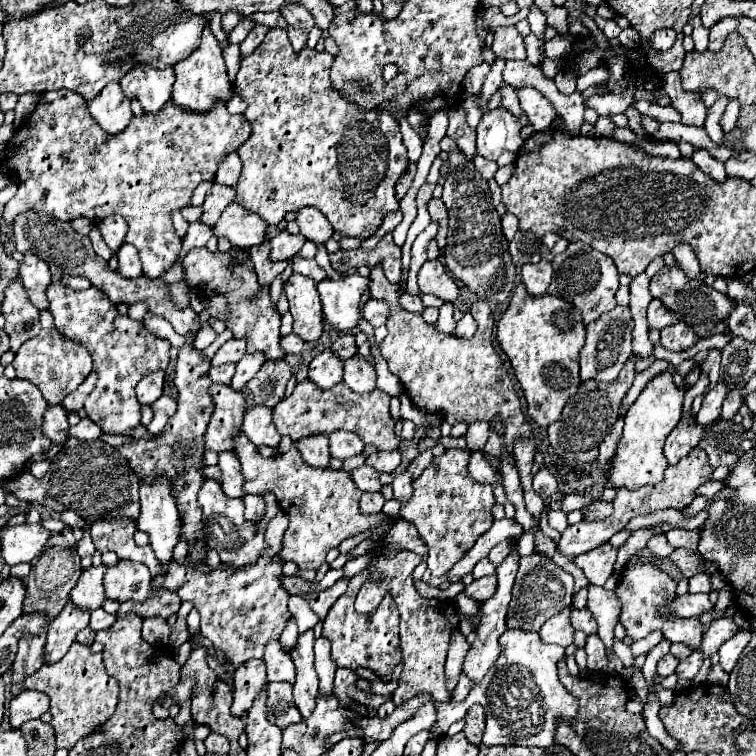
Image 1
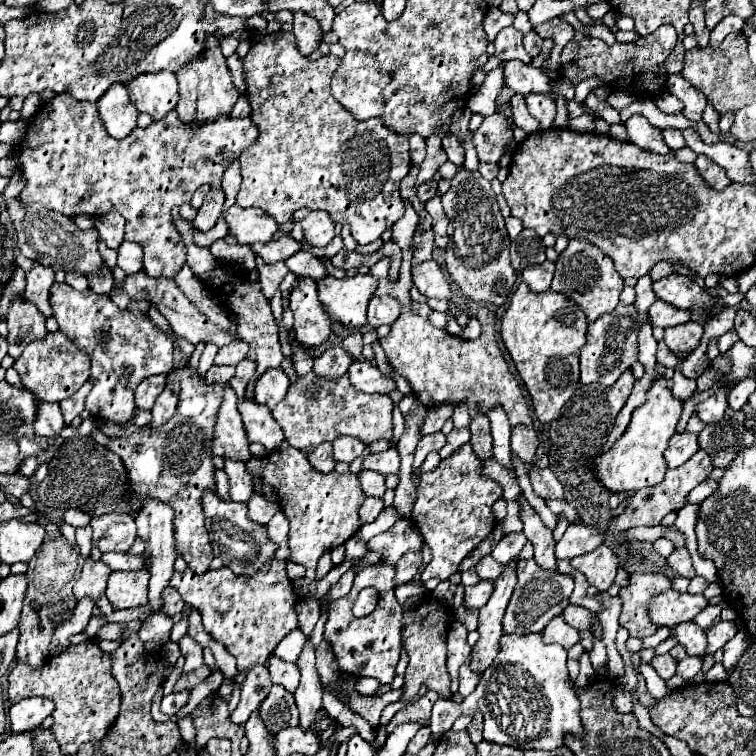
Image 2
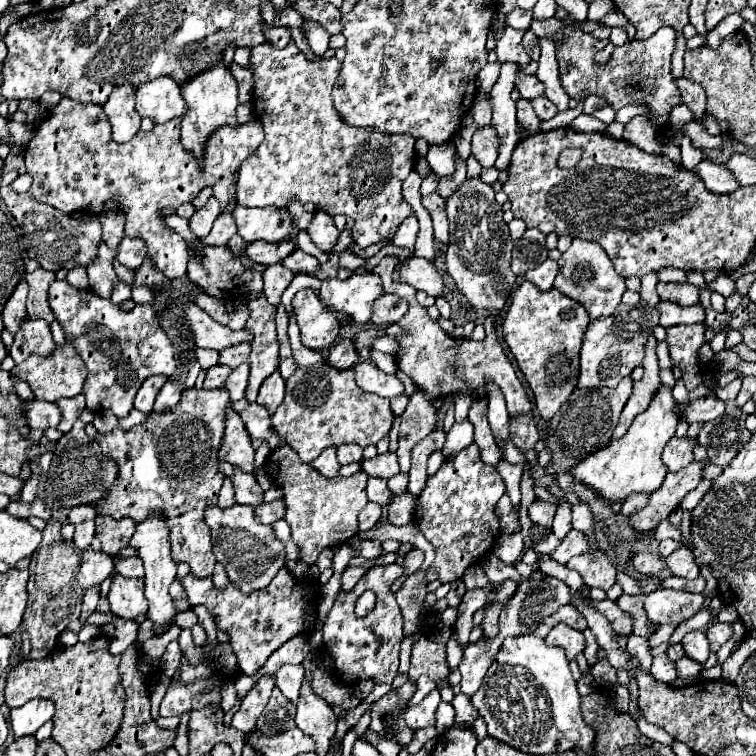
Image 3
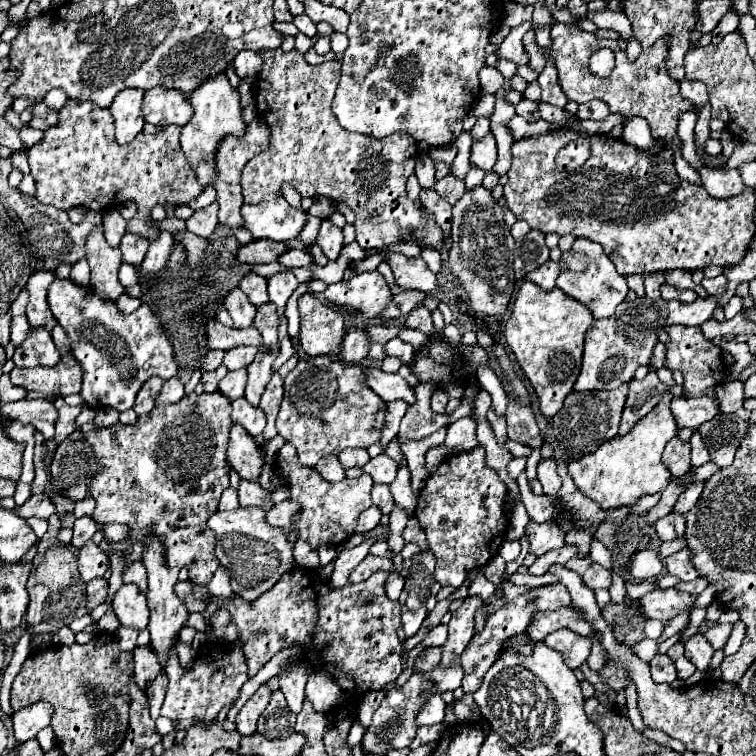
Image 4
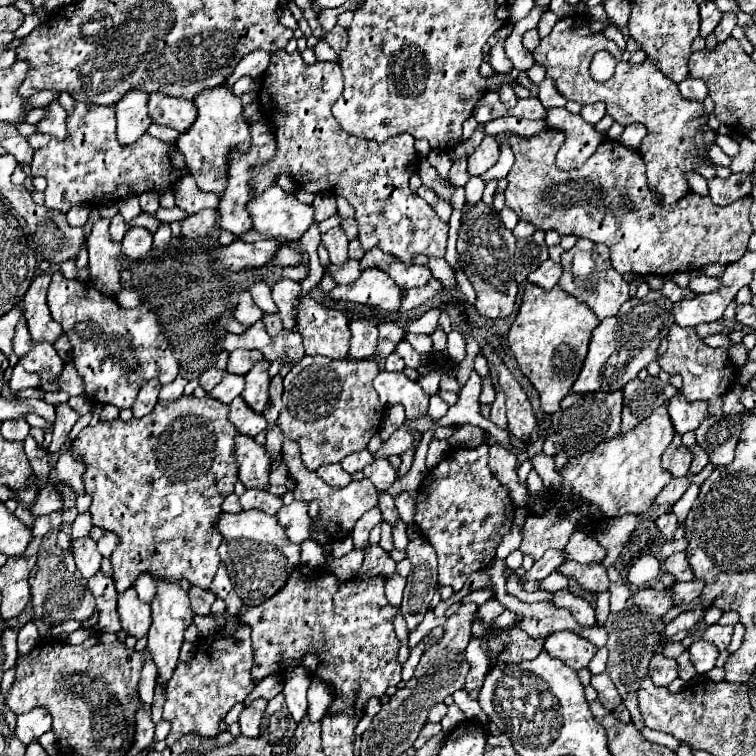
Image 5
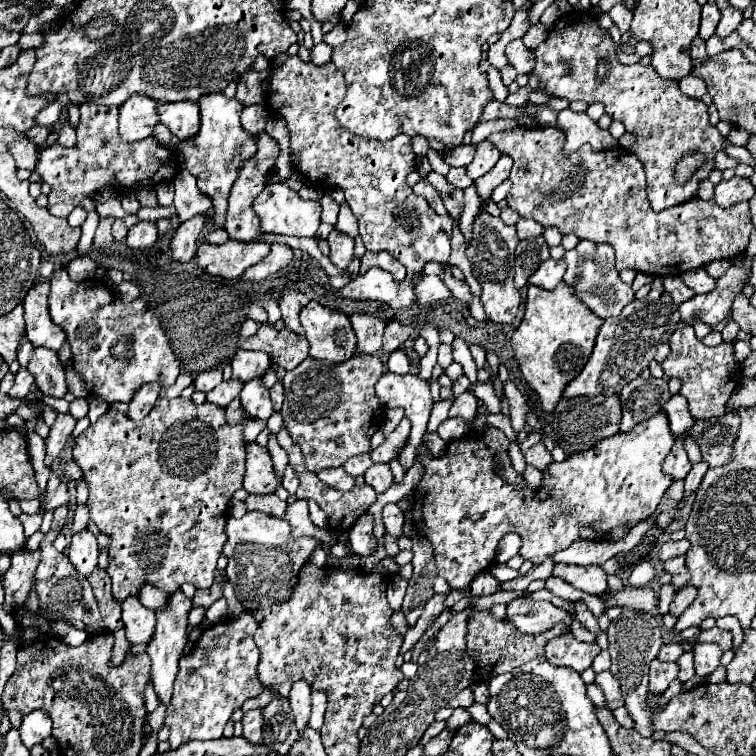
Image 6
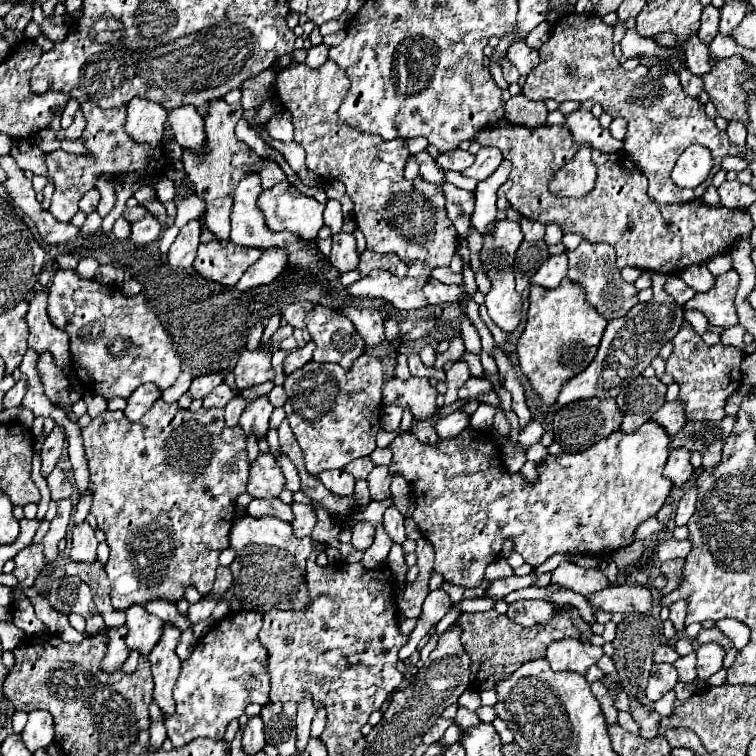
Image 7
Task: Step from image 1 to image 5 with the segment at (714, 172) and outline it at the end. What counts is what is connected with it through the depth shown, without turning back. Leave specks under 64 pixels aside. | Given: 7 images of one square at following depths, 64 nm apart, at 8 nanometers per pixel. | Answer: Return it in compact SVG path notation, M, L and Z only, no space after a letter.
M732 172L728 178L720 178L720 176L710 178L708 190L712 202L716 202L718 206L726 206L736 198L748 196L752 192L752 184L748 182L748 176L744 172Z

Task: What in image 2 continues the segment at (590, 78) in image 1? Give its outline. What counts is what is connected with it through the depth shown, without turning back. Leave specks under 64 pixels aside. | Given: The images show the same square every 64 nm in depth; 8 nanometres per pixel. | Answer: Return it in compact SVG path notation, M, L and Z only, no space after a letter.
M592 74L592 76L586 78L586 80L582 80L582 82L576 86L576 98L578 98L578 102L584 102L586 96L590 94L590 90L592 90L594 86L598 86L600 82L602 82L602 78L596 76L596 74Z

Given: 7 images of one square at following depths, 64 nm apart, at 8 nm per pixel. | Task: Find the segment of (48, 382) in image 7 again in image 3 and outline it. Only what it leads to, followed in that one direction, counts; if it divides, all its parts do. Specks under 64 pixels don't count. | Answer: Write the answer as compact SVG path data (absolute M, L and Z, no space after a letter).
M26 316L20 322L18 332L14 334L14 342L10 348L10 356L14 358L14 362L16 364L24 362L24 358L32 352L48 356L52 350L54 350L54 340L48 322L44 322L42 318Z

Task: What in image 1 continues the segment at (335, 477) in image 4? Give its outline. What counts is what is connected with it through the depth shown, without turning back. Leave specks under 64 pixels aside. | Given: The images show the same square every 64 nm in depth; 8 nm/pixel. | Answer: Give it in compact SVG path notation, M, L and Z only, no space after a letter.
M312 434L312 438L302 438L300 442L296 442L296 448L300 456L304 458L304 462L308 462L310 466L318 466L318 468L328 466L330 452L328 452L326 434Z

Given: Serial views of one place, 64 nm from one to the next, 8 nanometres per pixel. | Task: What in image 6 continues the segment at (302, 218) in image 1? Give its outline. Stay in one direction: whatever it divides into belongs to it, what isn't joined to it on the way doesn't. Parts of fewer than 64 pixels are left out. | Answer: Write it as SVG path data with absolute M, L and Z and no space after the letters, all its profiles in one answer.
M334 228L328 236L328 244L330 244L330 262L336 268L344 270L348 266L348 262L352 260L352 256L354 256L352 254L354 252L354 240L348 234Z

